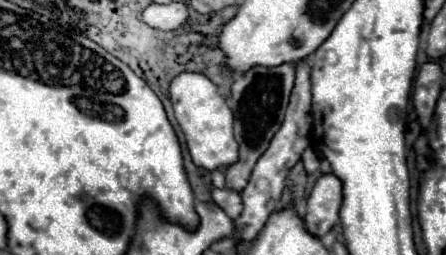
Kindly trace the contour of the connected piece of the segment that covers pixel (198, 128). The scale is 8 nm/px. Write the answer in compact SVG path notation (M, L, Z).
M181 73L171 81L169 93L175 119L183 129L193 163L207 171L231 167L231 163L235 163L237 159L237 143L233 137L233 115L225 97L219 95L217 87L205 75Z

